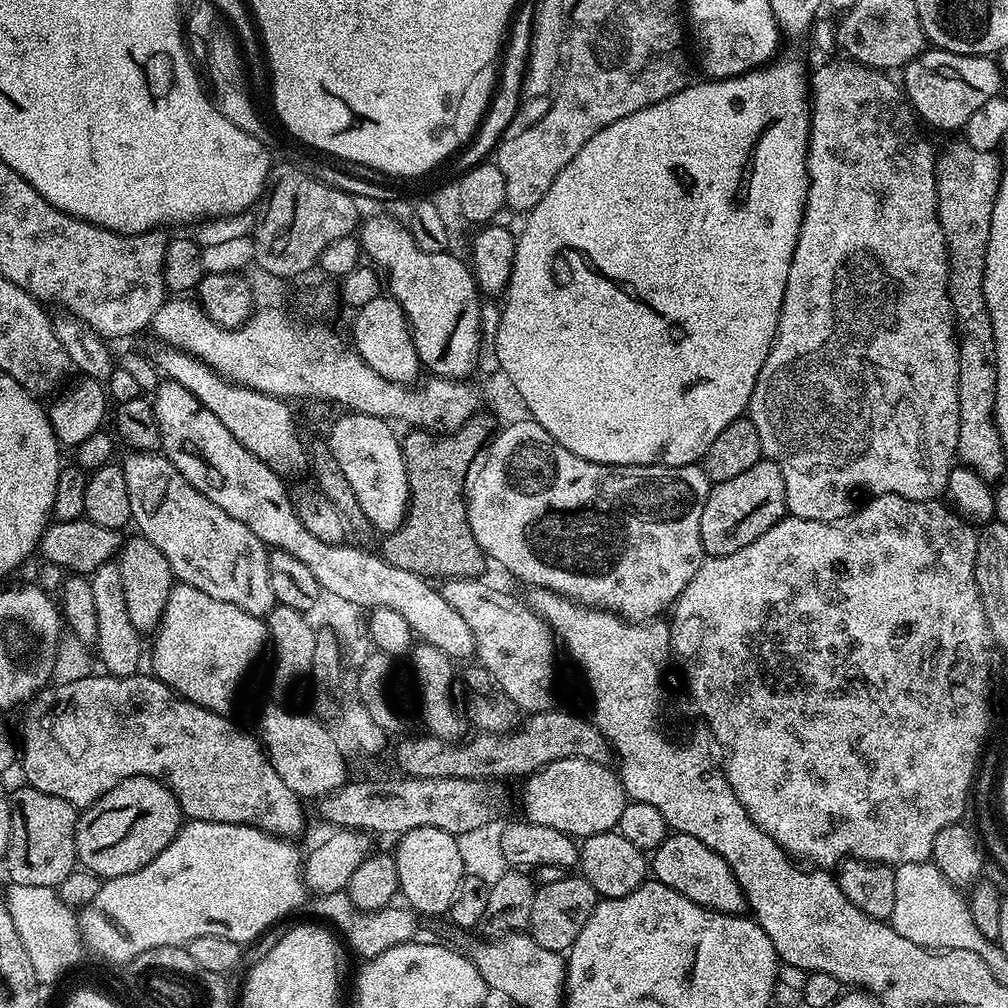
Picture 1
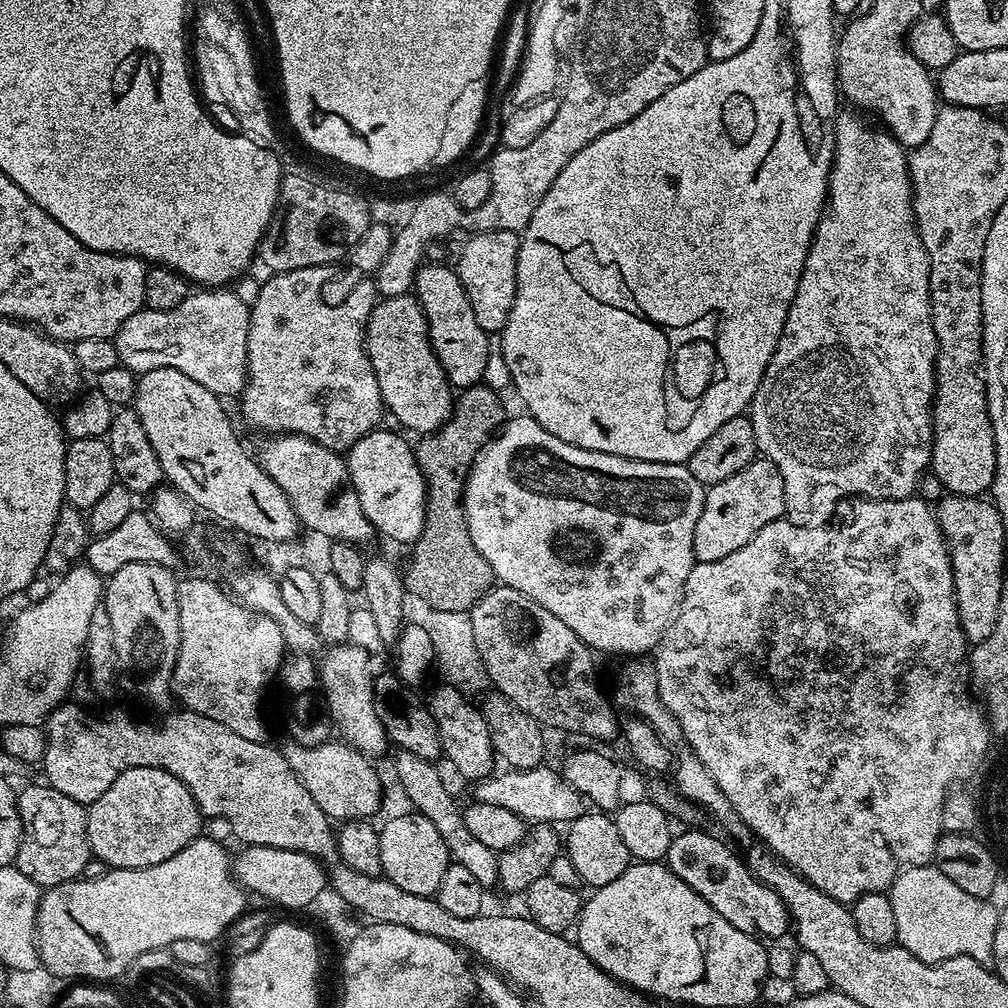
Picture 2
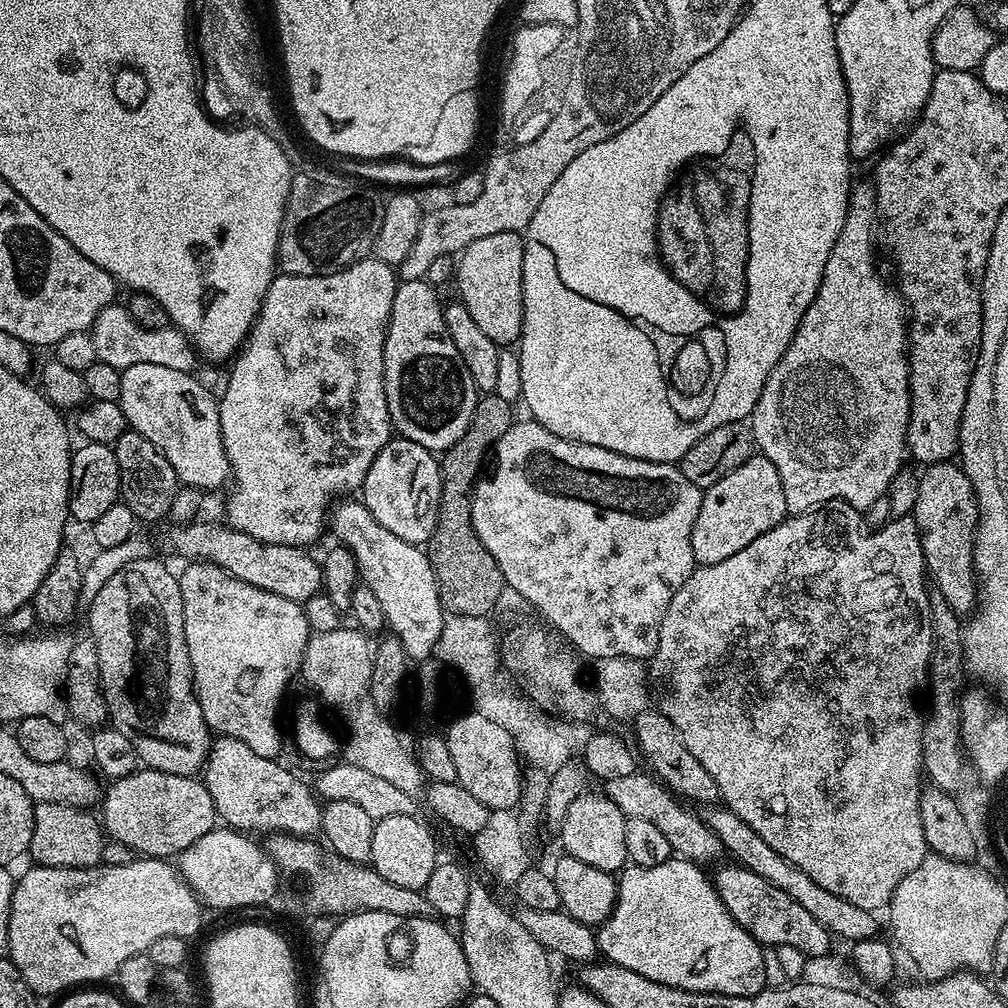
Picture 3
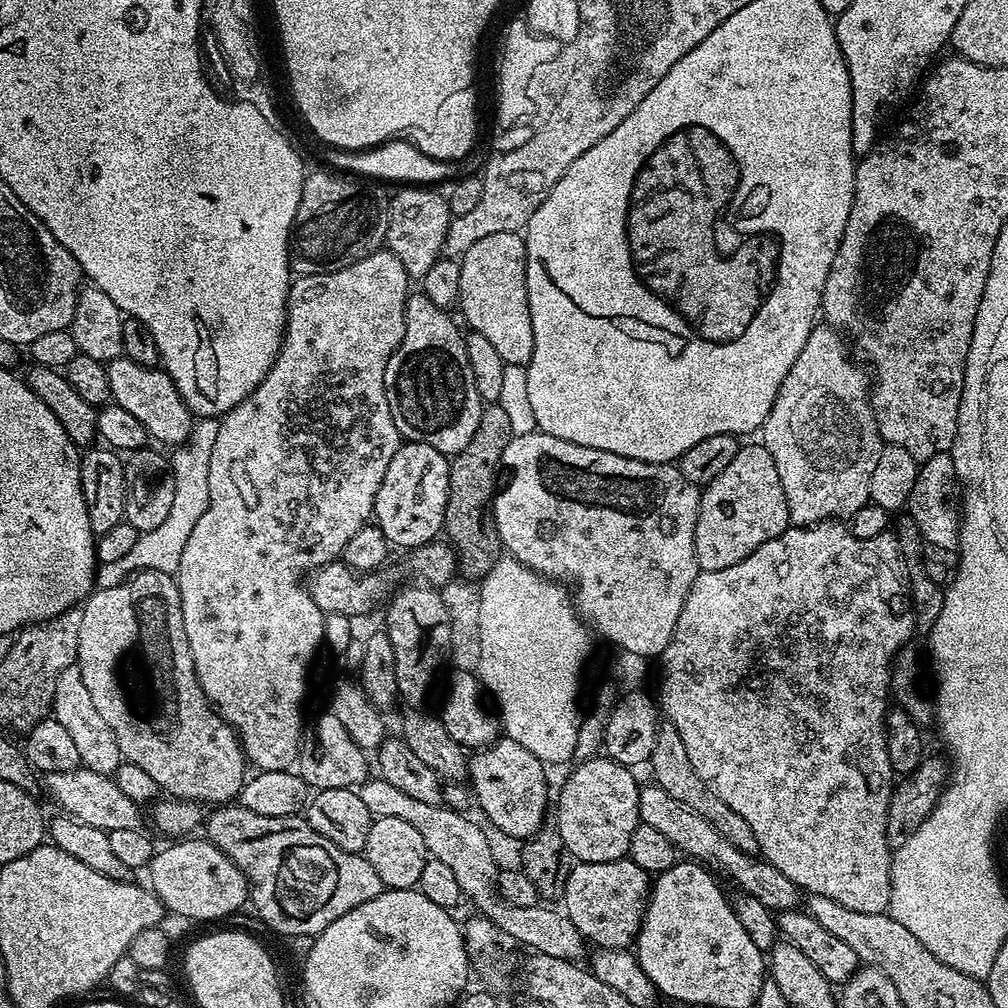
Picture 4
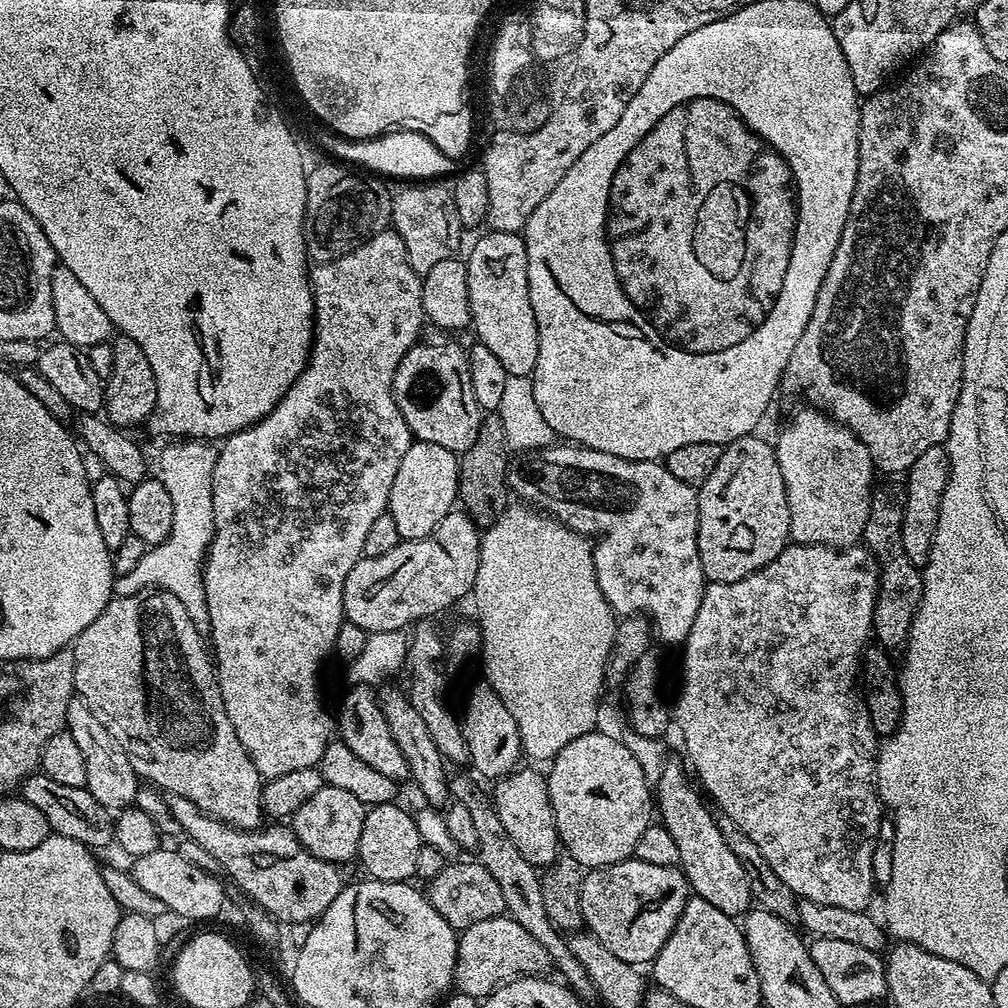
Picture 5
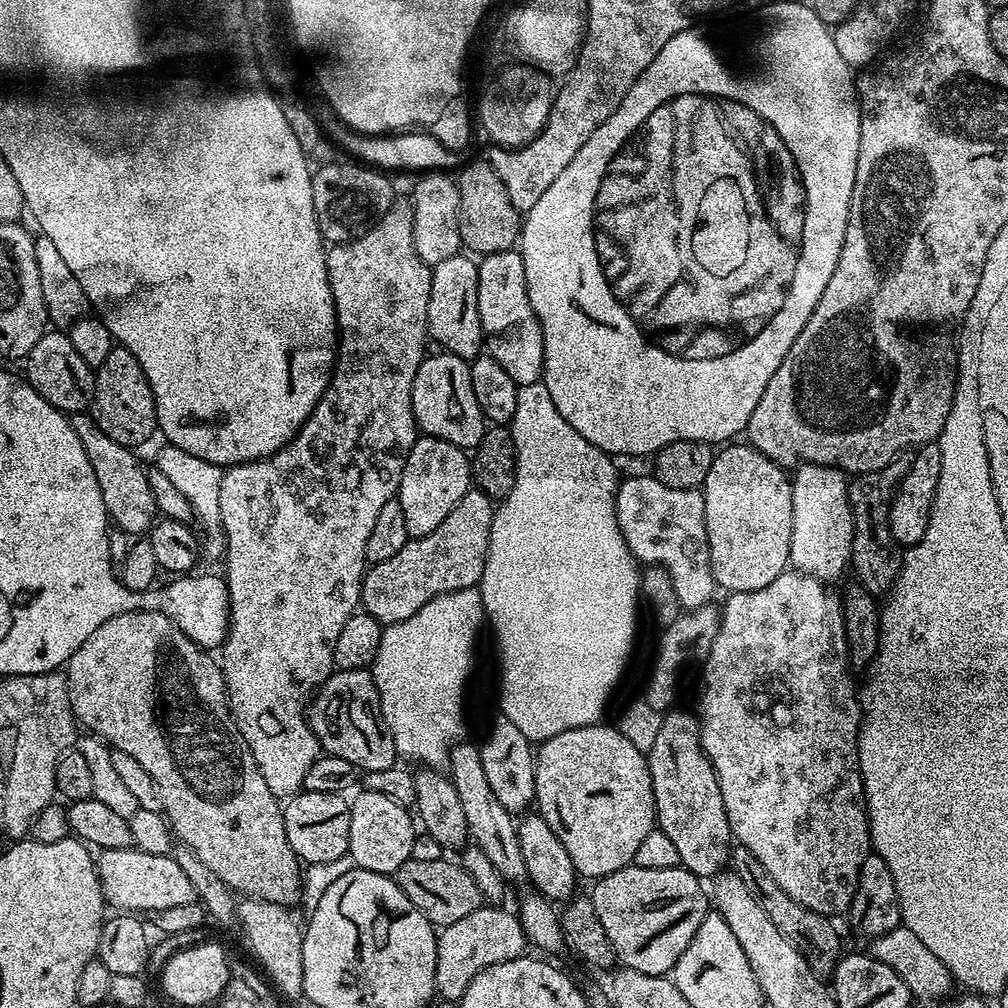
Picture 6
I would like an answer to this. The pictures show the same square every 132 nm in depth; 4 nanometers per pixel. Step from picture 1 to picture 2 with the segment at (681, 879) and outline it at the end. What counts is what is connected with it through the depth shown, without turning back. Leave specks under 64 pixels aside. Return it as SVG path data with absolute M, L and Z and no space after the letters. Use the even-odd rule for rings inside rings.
M698 828L684 830L681 835L679 833L673 837L664 860L672 873L677 874L696 894L701 894L726 922L730 922L742 933L768 942L780 942L787 937L784 936L787 932L789 935L788 908L780 895L770 886L761 883L749 870L743 857L739 857L714 835L700 832Z

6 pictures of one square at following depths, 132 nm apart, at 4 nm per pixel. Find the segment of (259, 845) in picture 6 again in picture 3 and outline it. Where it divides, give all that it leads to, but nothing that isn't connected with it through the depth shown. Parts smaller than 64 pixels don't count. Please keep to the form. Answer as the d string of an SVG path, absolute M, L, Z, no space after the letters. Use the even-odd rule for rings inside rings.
M152 559L130 562L106 581L106 586L102 586L87 605L88 628L92 631L89 632L91 639L96 641L100 688L106 698L111 727L131 737L141 765L166 774L195 777L208 763L214 736L192 686L182 590L177 573L172 573L162 561Z

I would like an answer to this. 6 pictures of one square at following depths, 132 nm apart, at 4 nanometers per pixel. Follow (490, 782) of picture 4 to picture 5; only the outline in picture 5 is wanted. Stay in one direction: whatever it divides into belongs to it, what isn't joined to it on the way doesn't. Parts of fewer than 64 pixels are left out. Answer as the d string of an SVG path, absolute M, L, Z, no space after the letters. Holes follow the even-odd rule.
M517 767L516 771L495 781L494 803L498 817L506 826L511 841L518 846L519 853L537 870L544 870L561 855L562 845L556 829L554 810L550 806L547 779L541 773L539 776L534 769L524 767Z

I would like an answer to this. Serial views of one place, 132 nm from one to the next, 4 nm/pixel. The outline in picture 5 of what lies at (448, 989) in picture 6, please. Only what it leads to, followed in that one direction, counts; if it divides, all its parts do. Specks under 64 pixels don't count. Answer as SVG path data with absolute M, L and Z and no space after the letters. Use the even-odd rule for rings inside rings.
M509 915L495 916L486 918L486 922L474 922L474 926L459 933L454 988L467 996L486 998L495 988L501 988L517 976L539 976L549 968L550 961L543 944Z

